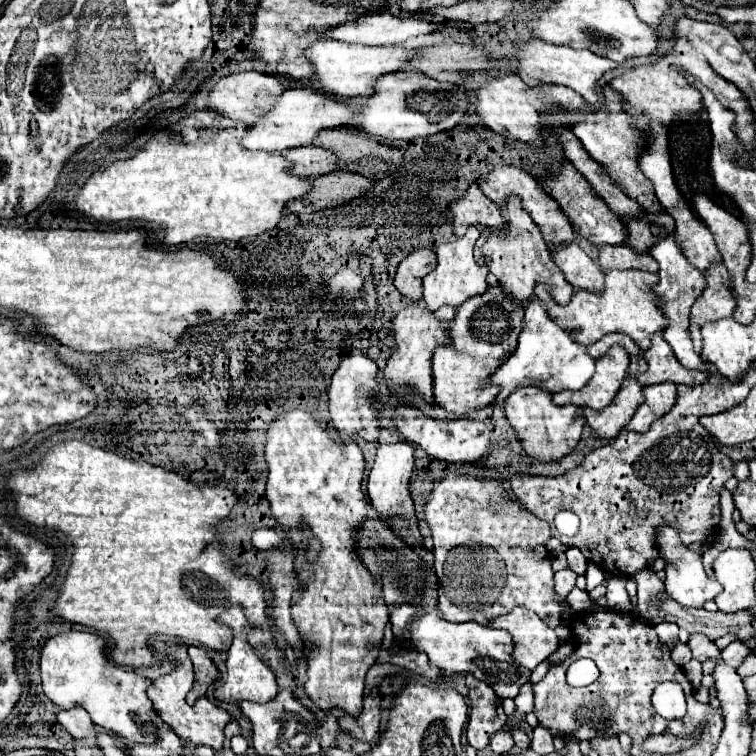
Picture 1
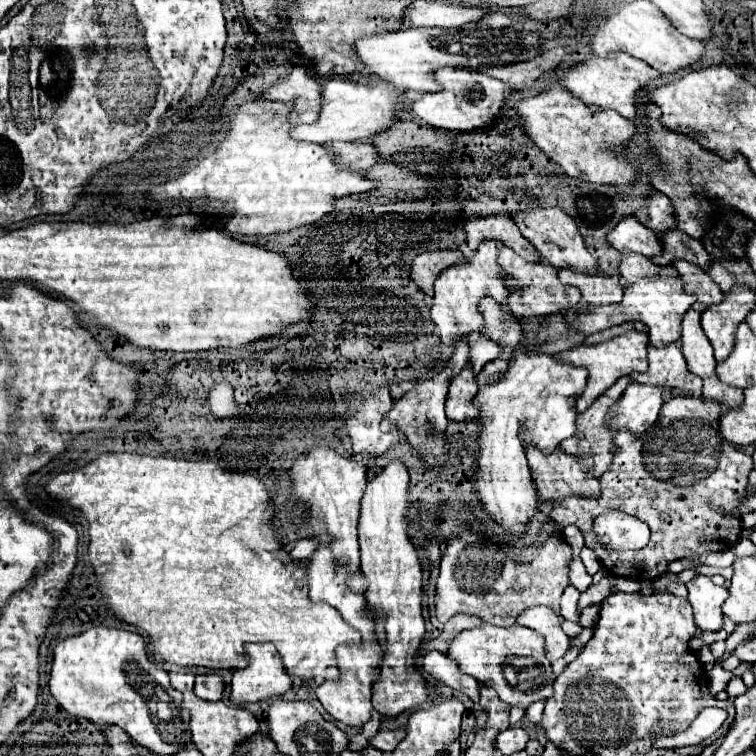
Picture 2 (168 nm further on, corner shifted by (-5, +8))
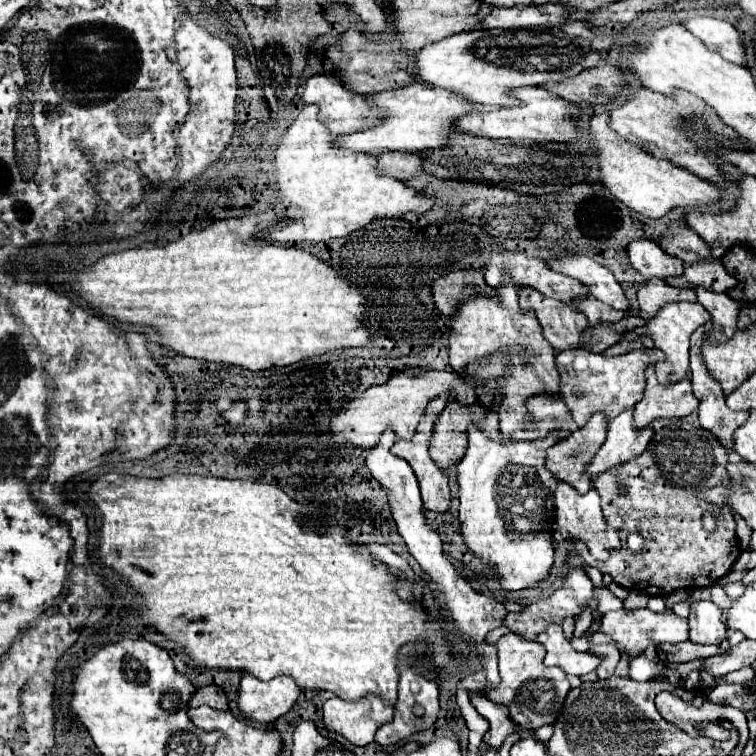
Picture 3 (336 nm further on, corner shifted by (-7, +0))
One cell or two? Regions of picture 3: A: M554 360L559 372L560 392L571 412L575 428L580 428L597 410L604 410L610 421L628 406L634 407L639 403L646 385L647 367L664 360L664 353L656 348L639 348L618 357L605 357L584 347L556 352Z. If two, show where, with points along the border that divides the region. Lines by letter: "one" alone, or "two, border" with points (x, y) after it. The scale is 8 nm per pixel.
A: one

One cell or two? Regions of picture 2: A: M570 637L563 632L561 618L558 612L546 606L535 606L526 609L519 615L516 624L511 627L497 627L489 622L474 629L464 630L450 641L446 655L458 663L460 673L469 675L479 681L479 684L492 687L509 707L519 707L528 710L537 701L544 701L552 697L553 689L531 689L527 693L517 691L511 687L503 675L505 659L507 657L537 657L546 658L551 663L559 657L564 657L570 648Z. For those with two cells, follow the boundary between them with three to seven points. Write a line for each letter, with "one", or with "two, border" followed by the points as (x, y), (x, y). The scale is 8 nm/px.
A: two, border (516, 624), (533, 628), (539, 634), (543, 639), (546, 657)

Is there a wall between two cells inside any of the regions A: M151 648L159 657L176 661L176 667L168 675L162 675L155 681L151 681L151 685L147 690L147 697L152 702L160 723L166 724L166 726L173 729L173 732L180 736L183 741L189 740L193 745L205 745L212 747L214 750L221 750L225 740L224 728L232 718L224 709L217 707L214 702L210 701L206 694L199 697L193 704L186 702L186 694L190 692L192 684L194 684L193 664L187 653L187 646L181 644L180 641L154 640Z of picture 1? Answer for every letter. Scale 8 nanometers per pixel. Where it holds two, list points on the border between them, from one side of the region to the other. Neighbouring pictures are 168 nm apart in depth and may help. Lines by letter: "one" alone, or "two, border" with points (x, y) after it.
A: one

